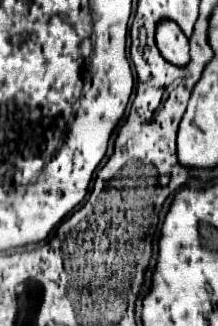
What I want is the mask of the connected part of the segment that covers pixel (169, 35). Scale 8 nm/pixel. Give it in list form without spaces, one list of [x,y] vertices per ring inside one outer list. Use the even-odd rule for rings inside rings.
[[[159,22],[157,26],[157,48],[161,52],[161,56],[175,64],[175,66],[187,66],[191,56],[189,56],[189,40],[187,36],[179,30],[179,26],[175,22]]]

